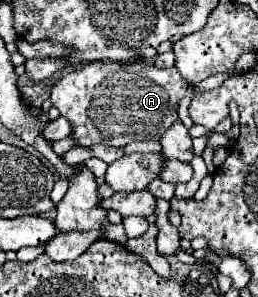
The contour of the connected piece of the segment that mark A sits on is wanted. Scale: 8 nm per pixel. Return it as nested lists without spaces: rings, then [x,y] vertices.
[[[95,61],[83,67],[77,67],[69,75],[65,75],[59,83],[51,87],[51,103],[61,111],[65,119],[73,125],[73,137],[79,145],[91,147],[97,143],[125,147],[131,141],[151,141],[161,139],[161,135],[175,123],[177,103],[187,91],[187,81],[179,75],[177,67],[159,69],[153,63],[137,61],[137,63],[113,63],[113,61]]]

